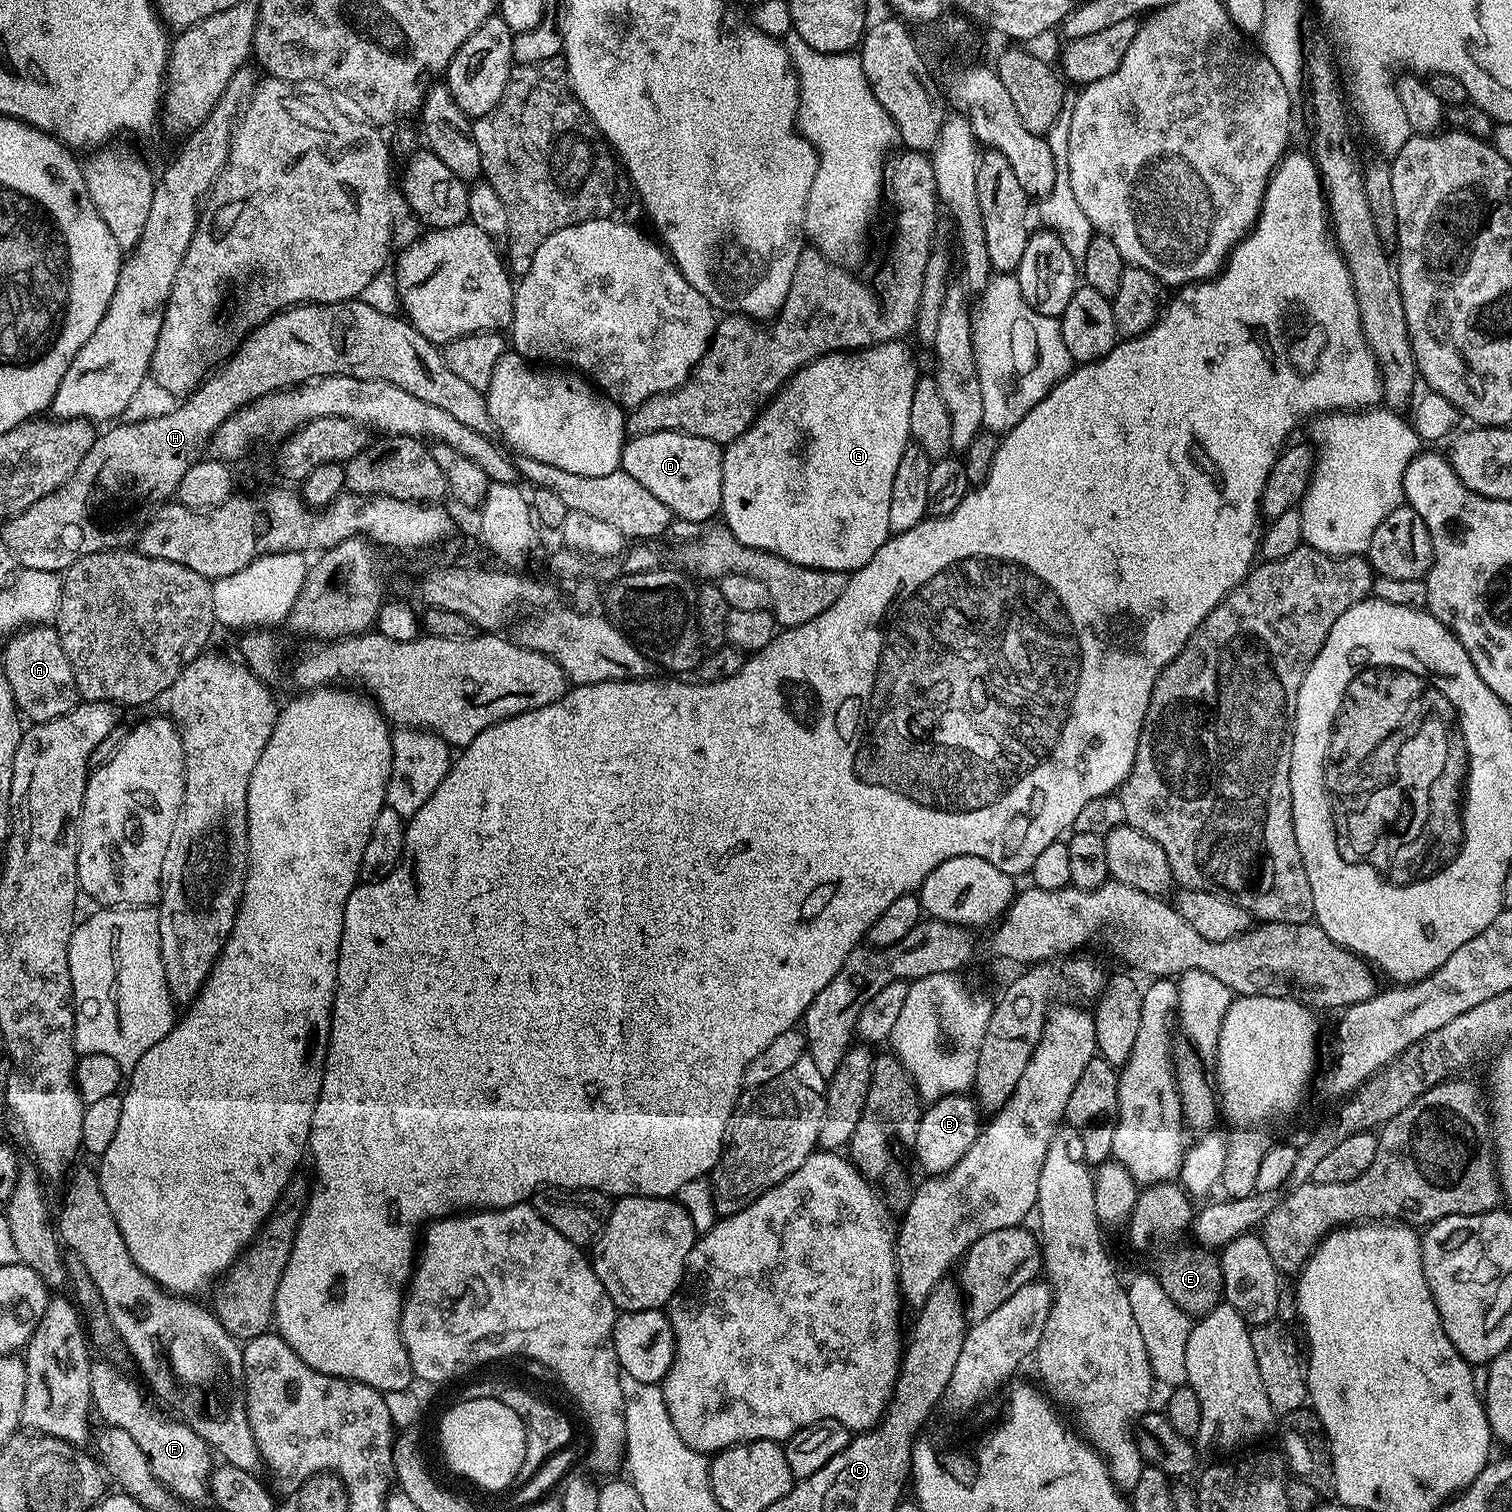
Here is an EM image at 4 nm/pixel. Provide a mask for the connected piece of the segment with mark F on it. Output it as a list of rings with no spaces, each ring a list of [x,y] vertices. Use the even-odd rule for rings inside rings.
[[[93,1359],[90,1366],[90,1390],[95,1415],[100,1415],[107,1427],[126,1430],[126,1434],[134,1438],[148,1459],[150,1470],[173,1497],[200,1500],[204,1496],[205,1499],[210,1492],[214,1467],[214,1456],[208,1443],[188,1424],[171,1415],[163,1416],[146,1395],[145,1389],[141,1388],[118,1365],[108,1360]]]

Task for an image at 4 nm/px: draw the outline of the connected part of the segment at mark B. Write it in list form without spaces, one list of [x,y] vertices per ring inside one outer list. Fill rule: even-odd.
[[[957,1094],[931,1101],[921,1111],[920,1120],[916,1123],[916,1137],[910,1141],[910,1148],[916,1151],[916,1160],[924,1174],[941,1176],[958,1166],[958,1162],[962,1162],[962,1154],[966,1154],[970,1146],[974,1146],[982,1130],[980,1116],[982,1117],[981,1109],[968,1094]]]

